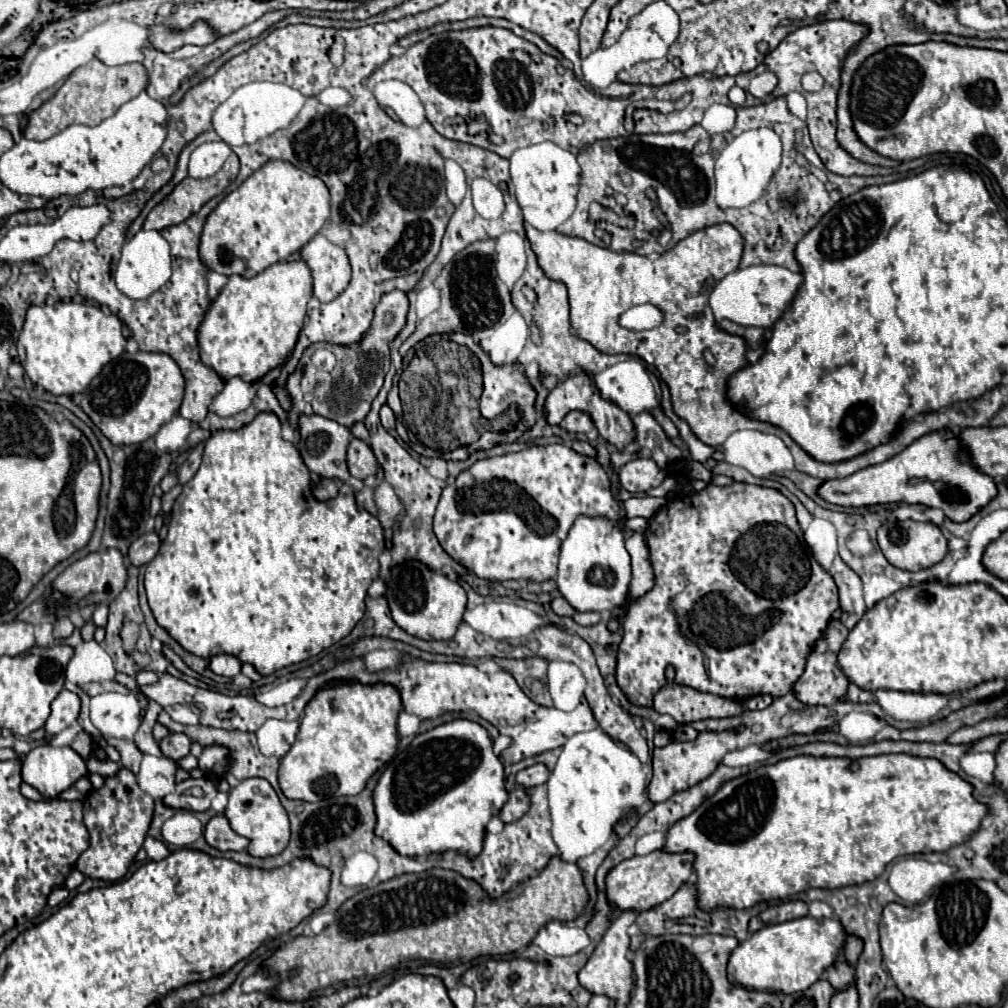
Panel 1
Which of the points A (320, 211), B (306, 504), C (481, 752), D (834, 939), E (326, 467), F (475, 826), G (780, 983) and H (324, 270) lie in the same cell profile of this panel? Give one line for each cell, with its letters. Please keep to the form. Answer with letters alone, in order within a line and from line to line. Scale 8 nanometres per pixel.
A
B
C F
D G
E
H

